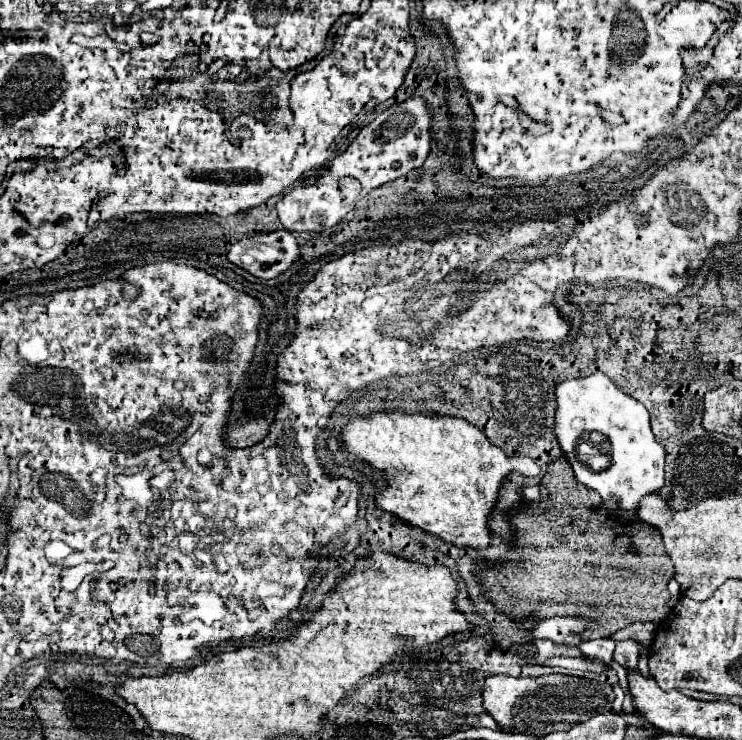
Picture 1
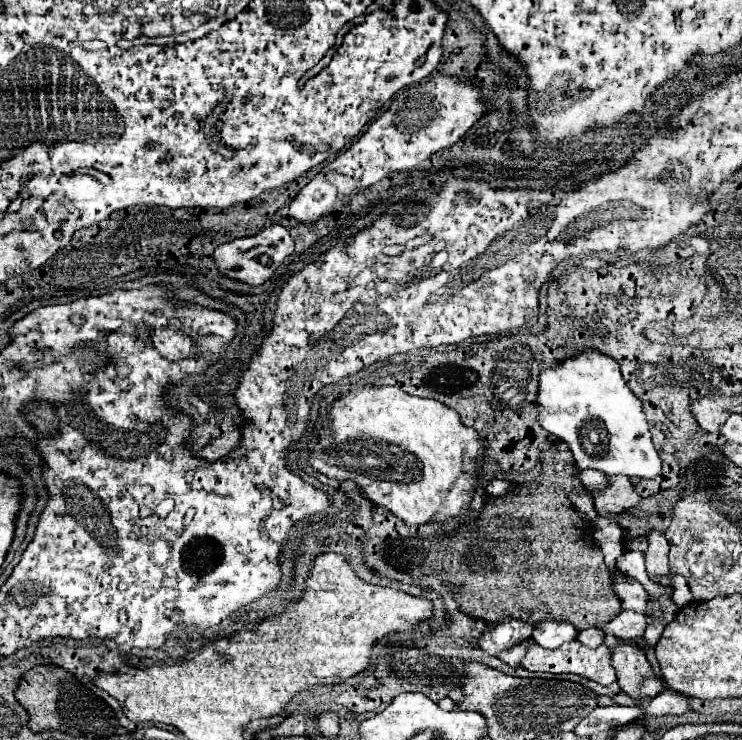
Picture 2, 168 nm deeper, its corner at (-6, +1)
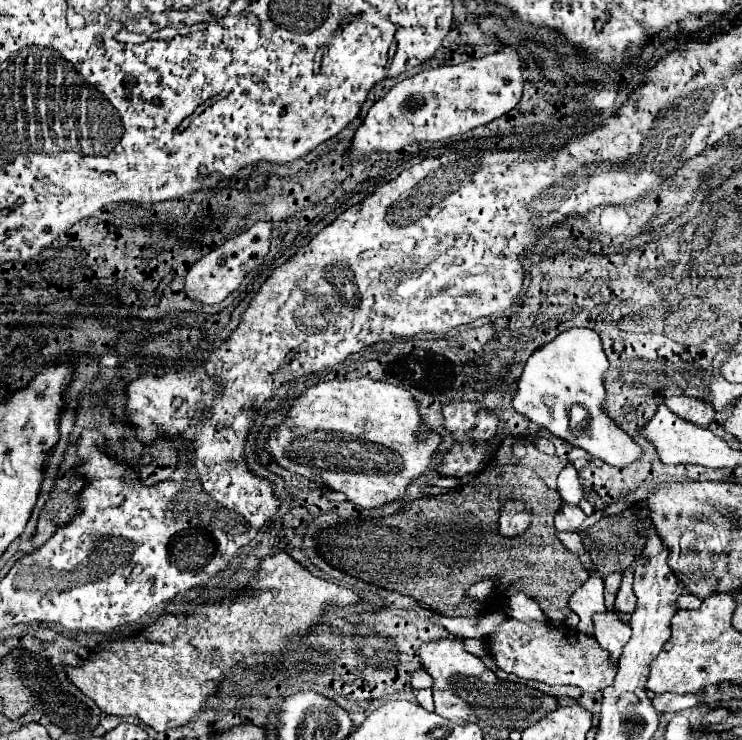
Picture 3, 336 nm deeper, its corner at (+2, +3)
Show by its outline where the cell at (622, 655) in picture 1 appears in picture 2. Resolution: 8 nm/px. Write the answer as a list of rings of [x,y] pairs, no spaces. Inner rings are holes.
[[[624,610],[612,622],[597,624],[596,627],[604,632],[614,634],[618,640],[622,640],[626,644],[640,646],[642,636],[644,636],[644,630],[646,630],[648,624],[650,624],[650,618],[646,614]]]

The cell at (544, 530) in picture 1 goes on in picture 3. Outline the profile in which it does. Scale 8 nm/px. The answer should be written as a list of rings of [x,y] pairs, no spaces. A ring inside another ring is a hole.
[[[504,465],[486,468],[478,472],[468,484],[456,486],[452,492],[424,496],[412,504],[406,504],[392,516],[374,516],[374,518],[358,518],[338,522],[322,532],[318,532],[316,548],[318,554],[334,568],[366,582],[380,586],[388,592],[400,592],[418,600],[418,604],[442,614],[442,616],[480,616],[482,612],[502,610],[508,602],[510,594],[524,592],[534,598],[538,606],[546,612],[548,618],[564,622],[570,614],[568,598],[576,588],[580,588],[588,580],[586,568],[572,558],[572,552],[564,548],[564,544],[556,538],[554,516],[560,508],[560,500],[556,498],[556,490],[550,490],[542,480],[530,470],[520,470],[519,466]],[[506,500],[522,500],[528,502],[532,510],[530,530],[518,538],[502,538],[498,534],[498,514],[500,506]],[[496,576],[496,592],[488,598],[480,608],[466,596],[466,590],[478,580]]]

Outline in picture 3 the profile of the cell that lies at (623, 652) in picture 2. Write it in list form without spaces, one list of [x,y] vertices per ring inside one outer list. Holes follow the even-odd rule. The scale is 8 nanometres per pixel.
[[[614,610],[594,614],[592,620],[594,620],[594,638],[600,642],[604,650],[612,654],[612,660],[618,660],[622,646],[630,640],[630,626]]]

